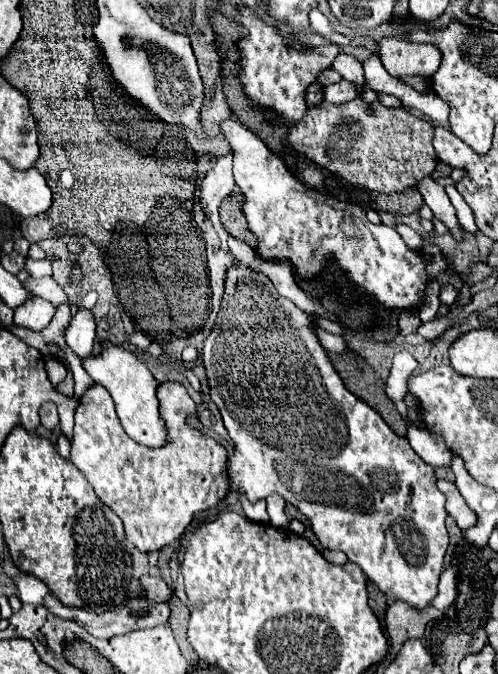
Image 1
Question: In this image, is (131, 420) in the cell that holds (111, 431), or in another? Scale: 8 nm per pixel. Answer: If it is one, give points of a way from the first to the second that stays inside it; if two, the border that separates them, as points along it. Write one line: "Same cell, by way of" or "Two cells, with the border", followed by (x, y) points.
Two cells, with the border (106, 389), (112, 396), (117, 418), (119, 418), (124, 431), (136, 443), (140, 443), (140, 445), (146, 445), (146, 447), (151, 448), (161, 447)

